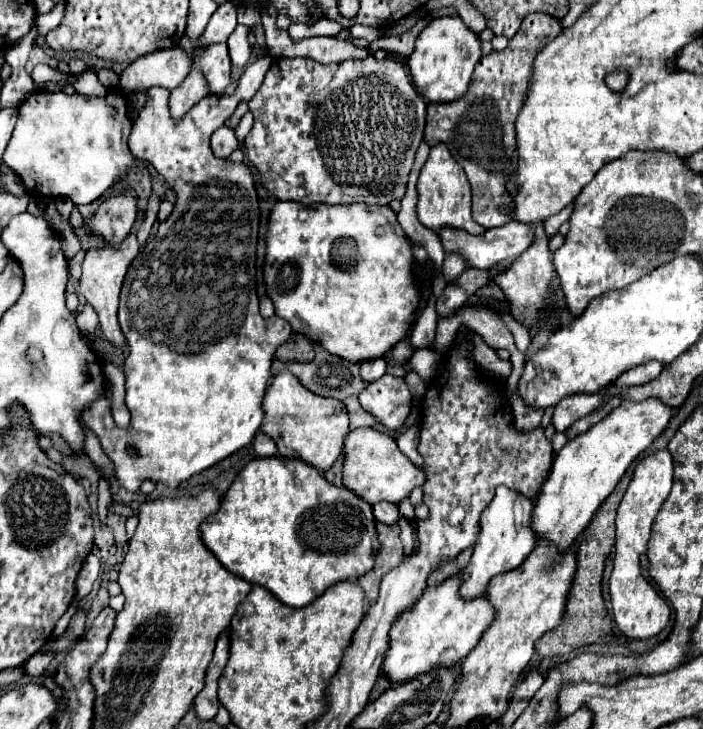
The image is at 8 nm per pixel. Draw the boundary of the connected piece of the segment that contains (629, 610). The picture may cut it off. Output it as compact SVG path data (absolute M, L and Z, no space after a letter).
M666 449L644 457L634 471L634 477L620 501L616 515L616 547L614 547L614 569L610 575L610 603L618 629L632 639L648 639L660 633L669 621L670 608L665 598L642 575L640 555L648 547L652 523L670 493L672 473L674 473L672 457Z

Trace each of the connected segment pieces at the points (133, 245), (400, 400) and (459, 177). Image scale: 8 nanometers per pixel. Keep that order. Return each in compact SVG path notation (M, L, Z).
M128 235L124 239L124 245L120 245L120 247L104 245L102 249L90 249L90 251L86 251L86 257L84 257L82 277L80 277L80 293L98 313L100 327L102 327L106 339L114 347L126 345L126 337L118 325L118 297L120 297L120 287L122 287L124 275L132 263L132 259L138 255L138 251L140 251L140 243L138 243L136 235Z
M386 373L364 387L360 405L388 429L400 429L410 413L412 395L404 379Z
M438 143L430 149L430 155L420 171L416 189L418 189L416 211L418 211L418 219L422 225L434 229L436 233L440 227L456 227L456 229L464 229L474 235L480 235L486 231L482 225L478 225L470 217L470 203L472 203L470 183L462 171L462 167L452 159L452 155L444 143Z

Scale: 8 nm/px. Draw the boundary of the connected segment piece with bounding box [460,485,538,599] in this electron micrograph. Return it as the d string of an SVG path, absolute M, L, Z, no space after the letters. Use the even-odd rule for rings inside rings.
M506 485L496 487L496 497L492 503L482 511L480 517L480 539L474 545L474 553L470 563L462 569L464 573L464 583L462 583L462 595L466 599L474 599L476 595L482 595L490 583L490 579L498 573L512 571L524 563L524 559L530 555L530 551L536 547L536 533L532 533L532 509L534 509L534 499L508 489Z

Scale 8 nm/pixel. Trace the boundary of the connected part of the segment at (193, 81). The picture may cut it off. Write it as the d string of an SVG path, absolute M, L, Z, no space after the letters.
M192 65L192 75L188 75L188 79L184 79L184 83L170 93L168 101L170 117L174 121L180 121L206 95L208 95L206 79L200 75L200 71L196 71L196 65Z

